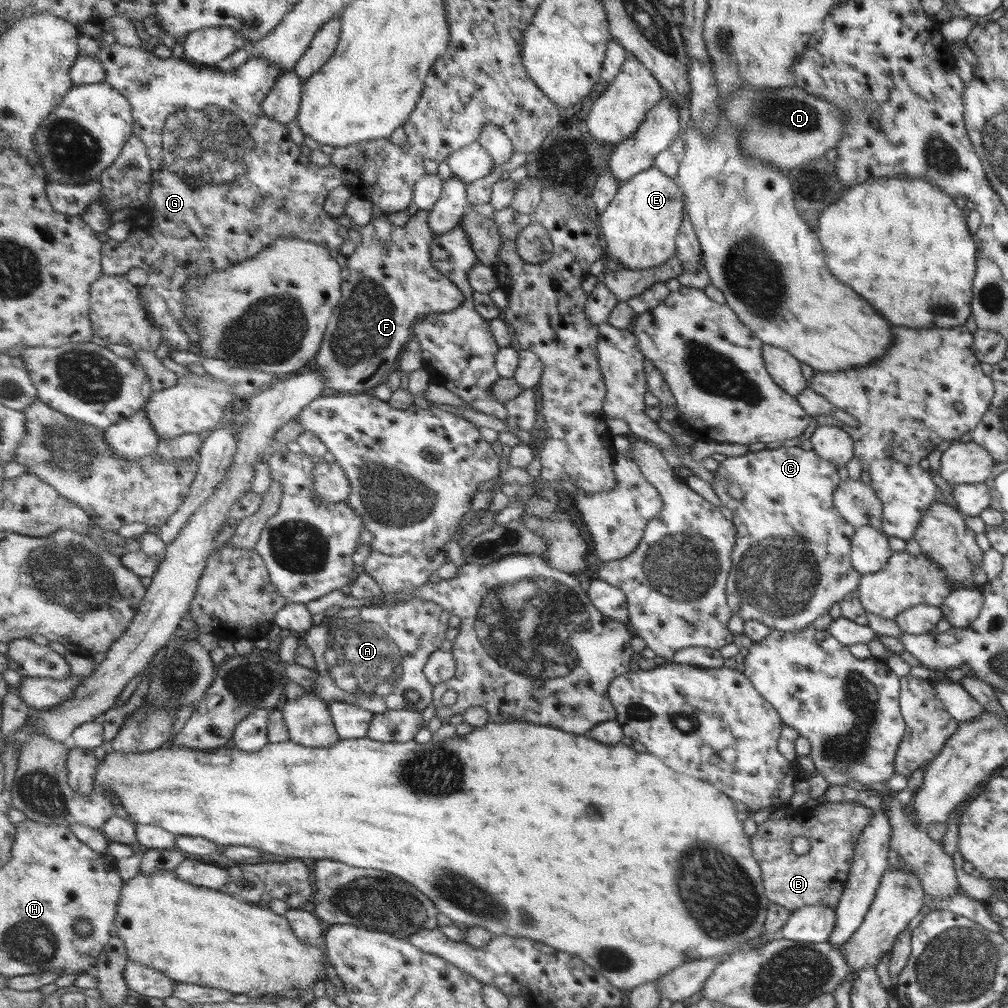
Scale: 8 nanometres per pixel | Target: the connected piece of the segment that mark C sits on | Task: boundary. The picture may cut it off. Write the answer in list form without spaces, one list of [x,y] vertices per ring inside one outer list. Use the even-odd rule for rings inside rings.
[[[780,446],[773,449],[764,448],[756,452],[747,450],[743,455],[725,457],[724,460],[718,463],[717,469],[711,472],[711,474],[713,474],[713,485],[710,485],[710,488],[720,500],[720,504],[725,506],[727,510],[731,510],[731,523],[735,526],[737,532],[737,538],[734,540],[734,546],[730,555],[730,562],[733,567],[730,569],[729,575],[727,576],[725,587],[726,604],[731,608],[731,612],[735,612],[735,614],[739,615],[743,620],[757,620],[770,629],[793,632],[805,628],[817,617],[827,613],[833,603],[837,601],[841,602],[842,599],[856,590],[860,575],[851,567],[849,557],[850,539],[854,529],[851,524],[848,524],[847,521],[837,513],[832,503],[833,490],[835,490],[835,486],[840,482],[839,476],[837,476],[837,468],[835,468],[833,464],[829,464],[827,460],[821,460],[819,456],[815,456],[813,450],[803,450],[799,446]],[[727,481],[733,481],[733,483],[739,485],[741,491],[743,491],[743,498],[736,504],[725,494]]]

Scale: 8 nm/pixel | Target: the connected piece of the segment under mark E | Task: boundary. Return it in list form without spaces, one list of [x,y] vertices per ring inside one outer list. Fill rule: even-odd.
[[[655,166],[622,183],[615,199],[599,217],[601,237],[609,259],[633,270],[667,264],[677,254],[677,239],[685,210],[679,184]]]

